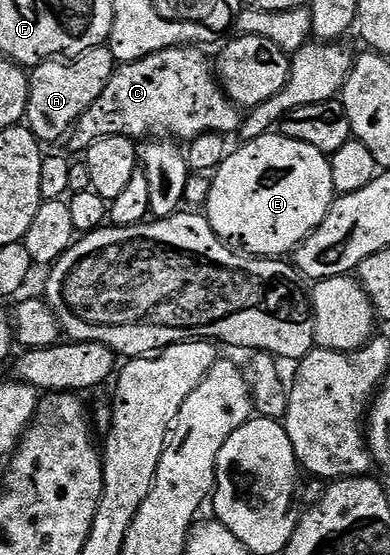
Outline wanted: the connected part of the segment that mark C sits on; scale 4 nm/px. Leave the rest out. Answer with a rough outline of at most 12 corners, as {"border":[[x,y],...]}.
{"border":[[194,44],[119,65],[68,135],[189,144],[243,115]]}

